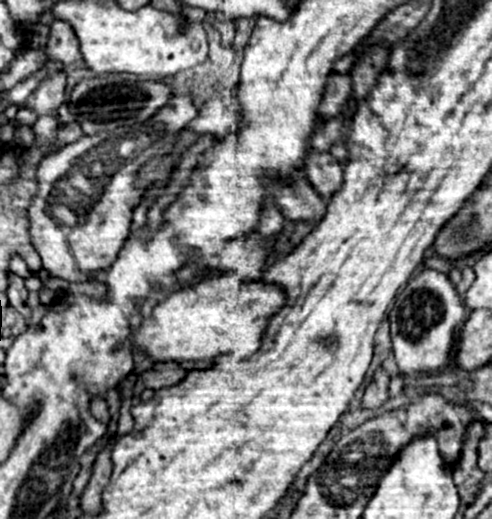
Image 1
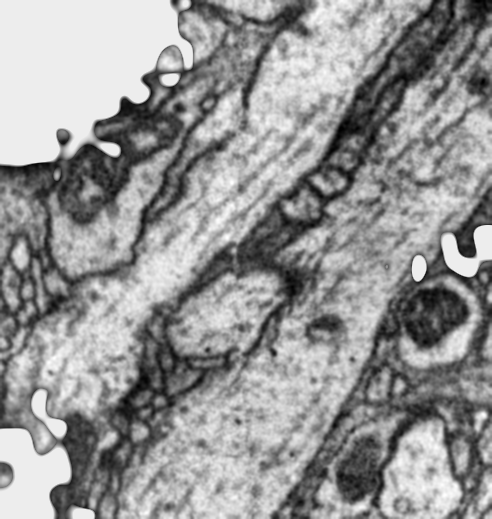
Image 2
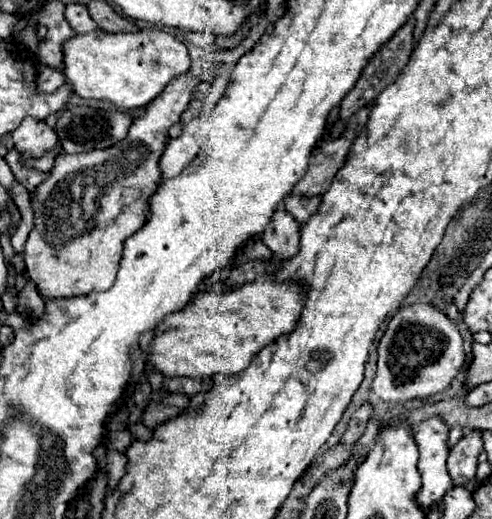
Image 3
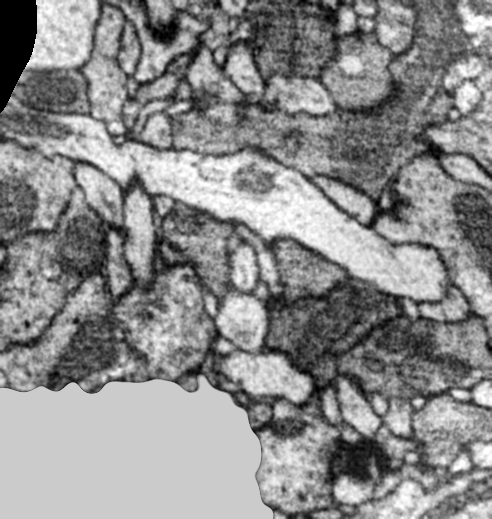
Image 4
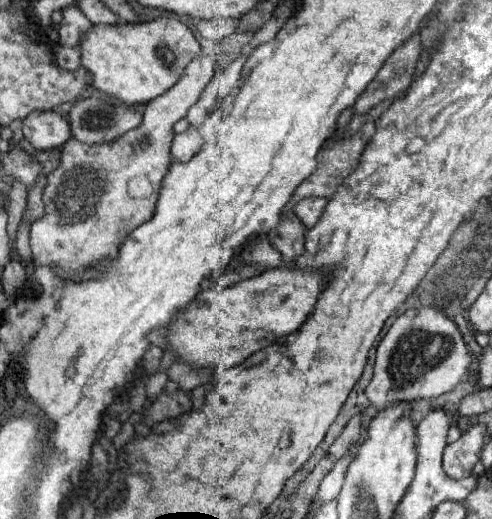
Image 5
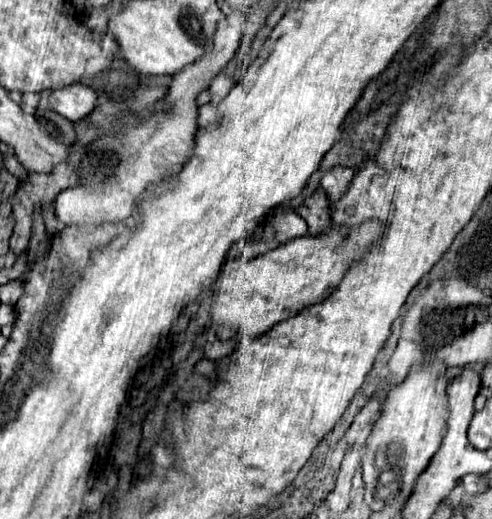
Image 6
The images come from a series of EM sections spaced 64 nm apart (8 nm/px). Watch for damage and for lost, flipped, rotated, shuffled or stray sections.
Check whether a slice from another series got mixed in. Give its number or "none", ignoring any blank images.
4

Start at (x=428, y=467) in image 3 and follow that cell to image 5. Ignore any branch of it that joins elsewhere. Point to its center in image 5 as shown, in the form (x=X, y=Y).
(x=431, y=487)

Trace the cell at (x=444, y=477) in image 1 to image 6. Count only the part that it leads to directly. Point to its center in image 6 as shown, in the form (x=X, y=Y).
(x=415, y=421)

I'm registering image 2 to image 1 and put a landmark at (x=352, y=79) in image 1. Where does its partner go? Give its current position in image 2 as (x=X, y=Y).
(x=376, y=97)

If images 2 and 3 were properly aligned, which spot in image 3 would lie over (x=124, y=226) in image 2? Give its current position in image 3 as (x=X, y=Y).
(x=100, y=254)

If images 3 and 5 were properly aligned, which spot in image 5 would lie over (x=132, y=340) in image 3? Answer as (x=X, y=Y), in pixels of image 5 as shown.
(x=131, y=331)

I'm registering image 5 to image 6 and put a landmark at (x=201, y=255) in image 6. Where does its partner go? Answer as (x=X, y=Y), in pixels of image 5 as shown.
(x=176, y=285)

